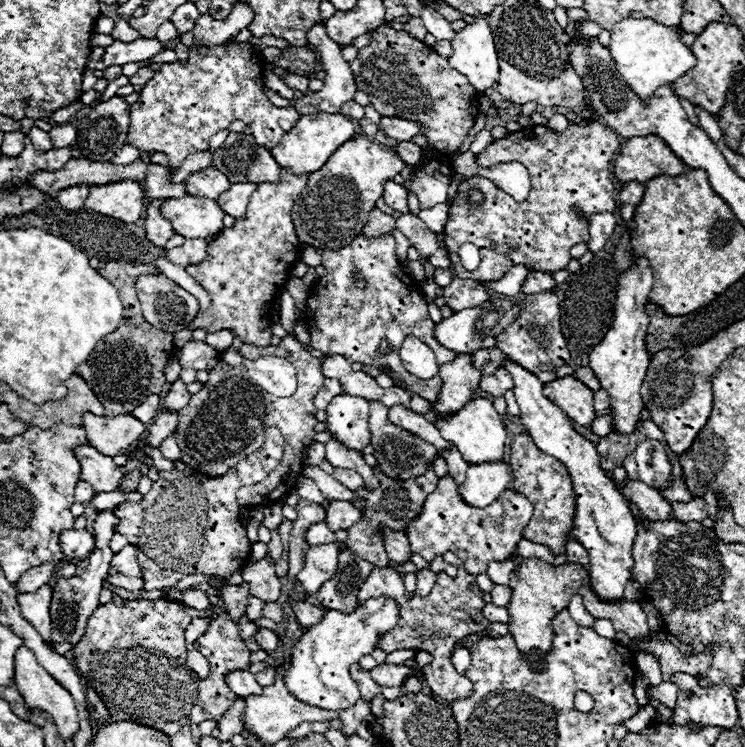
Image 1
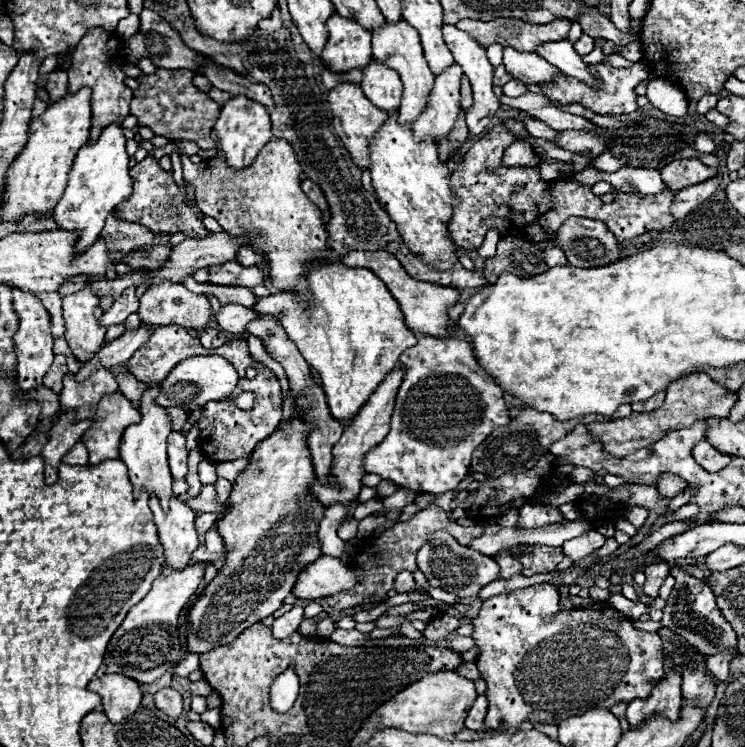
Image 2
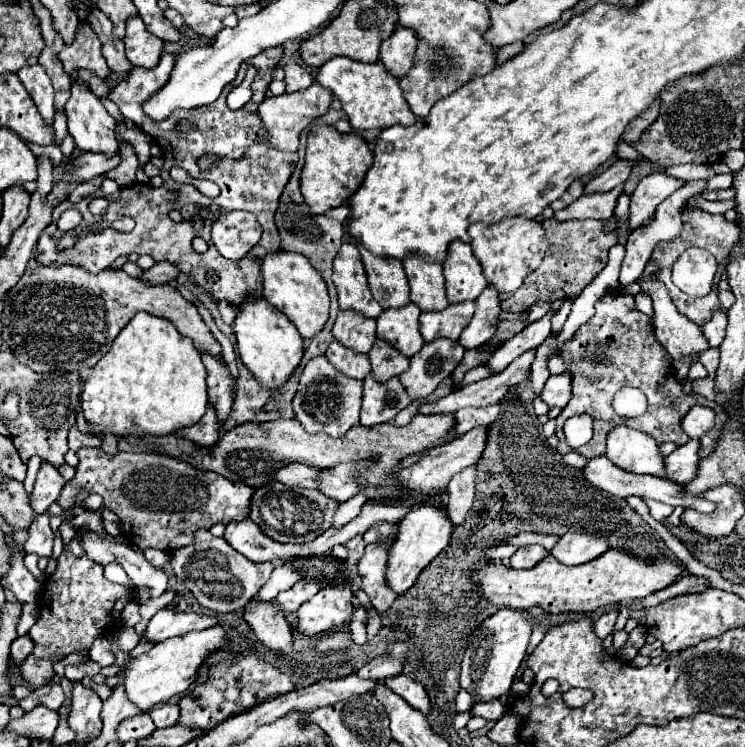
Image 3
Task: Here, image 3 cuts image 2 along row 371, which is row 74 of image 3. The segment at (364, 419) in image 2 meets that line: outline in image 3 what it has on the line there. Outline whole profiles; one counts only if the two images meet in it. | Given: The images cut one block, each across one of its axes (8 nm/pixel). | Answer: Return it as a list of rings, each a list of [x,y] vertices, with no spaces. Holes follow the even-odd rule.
[[[398,26],[394,34],[384,40],[380,48],[380,62],[390,68],[396,78],[402,78],[414,66],[414,56],[418,48],[418,34],[412,28]]]

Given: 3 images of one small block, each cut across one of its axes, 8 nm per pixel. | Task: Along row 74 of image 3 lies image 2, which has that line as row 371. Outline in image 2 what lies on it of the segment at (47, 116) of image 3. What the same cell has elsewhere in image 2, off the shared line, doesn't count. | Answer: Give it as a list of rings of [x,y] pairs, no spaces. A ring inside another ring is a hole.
[[[12,288],[12,294],[14,294],[14,310],[20,318],[20,328],[14,336],[16,354],[18,354],[18,364],[16,364],[18,366],[18,386],[20,386],[20,390],[28,392],[28,390],[42,386],[42,380],[44,380],[48,368],[52,366],[54,336],[50,334],[50,316],[48,316],[46,308],[42,306],[42,302],[34,294],[20,292],[18,288]]]

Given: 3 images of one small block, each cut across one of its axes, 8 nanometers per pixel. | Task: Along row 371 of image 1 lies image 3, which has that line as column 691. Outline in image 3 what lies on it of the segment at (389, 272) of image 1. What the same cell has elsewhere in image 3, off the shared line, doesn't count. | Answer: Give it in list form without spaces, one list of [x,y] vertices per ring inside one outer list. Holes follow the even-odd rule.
[[[624,292],[604,294],[596,302],[596,314],[584,326],[578,328],[578,332],[560,348],[558,354],[566,362],[568,374],[572,376],[572,398],[556,418],[556,436],[560,440],[560,446],[558,446],[560,454],[570,452],[570,446],[566,444],[564,434],[562,434],[562,426],[570,416],[576,416],[576,414],[590,414],[594,420],[594,438],[576,450],[578,454],[586,458],[600,456],[606,452],[606,436],[612,424],[626,424],[640,432],[646,432],[658,444],[674,442],[682,446],[690,438],[680,428],[680,418],[684,416],[684,412],[688,412],[690,406],[696,406],[696,404],[704,404],[716,410],[716,432],[708,432],[700,438],[698,456],[706,458],[716,450],[718,436],[722,434],[722,428],[726,426],[726,420],[728,420],[724,406],[718,406],[716,402],[708,402],[702,396],[698,396],[696,400],[696,396],[684,392],[684,382],[680,382],[672,374],[670,356],[668,352],[664,352],[664,348],[660,348],[654,336],[650,318],[634,308],[634,296],[624,294]],[[624,386],[640,388],[646,394],[648,410],[640,418],[624,418],[614,412],[612,398]]]

